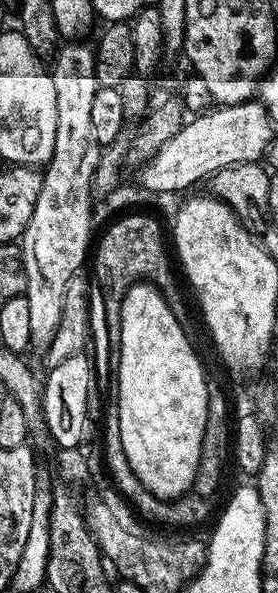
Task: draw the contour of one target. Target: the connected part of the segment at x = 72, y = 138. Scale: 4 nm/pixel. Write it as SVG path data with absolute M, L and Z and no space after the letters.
M84 41L65 42L63 46L57 50L54 56L54 62L51 64L53 67L50 67L50 74L54 81L54 97L58 101L58 129L56 130L56 136L54 137L54 153L42 171L44 176L44 180L42 181L42 193L38 193L38 205L34 205L34 217L30 217L30 225L26 225L26 229L22 236L22 258L26 273L26 287L24 294L28 296L28 300L30 301L30 337L32 338L32 347L36 349L38 349L38 347L47 349L53 343L53 340L55 340L60 323L63 322L63 299L64 294L67 291L67 283L81 270L79 267L83 265L84 258L87 257L88 259L90 255L90 245L88 249L88 242L92 239L92 199L94 200L92 178L94 177L96 166L100 160L102 145L98 141L98 137L94 137L94 125L90 118L94 102L94 93L101 85L99 81L96 80L96 53L91 46L88 48L88 45L89 44Z

